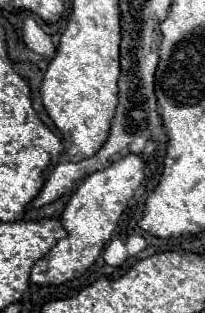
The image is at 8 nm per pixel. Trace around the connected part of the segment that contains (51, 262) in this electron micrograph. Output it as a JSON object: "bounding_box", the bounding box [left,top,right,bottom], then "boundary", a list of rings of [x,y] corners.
{"bounding_box":[31,153,145,285],"boundary":[[[133,153],[115,161],[111,167],[89,175],[73,193],[71,201],[67,203],[61,215],[63,227],[67,229],[67,237],[59,239],[55,247],[41,261],[33,265],[31,283],[61,285],[85,273],[85,269],[95,263],[95,259],[101,255],[103,247],[115,233],[121,213],[133,199],[133,193],[143,183],[143,179],[145,179],[145,161],[141,155],[133,155]]]}

